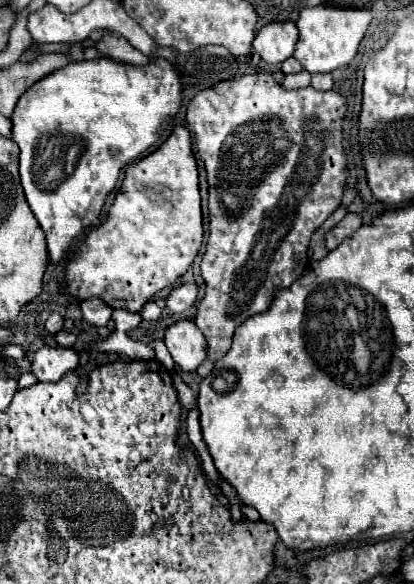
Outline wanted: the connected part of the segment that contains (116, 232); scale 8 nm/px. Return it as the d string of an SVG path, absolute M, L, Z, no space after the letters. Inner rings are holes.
M177 125L169 139L151 155L125 169L125 179L121 185L123 193L115 195L105 221L89 231L89 235L77 245L75 257L65 265L67 295L77 301L97 297L111 309L125 309L139 313L143 305L161 289L171 287L185 271L191 267L195 255L203 245L203 213L199 195L199 171L191 147L191 133Z

